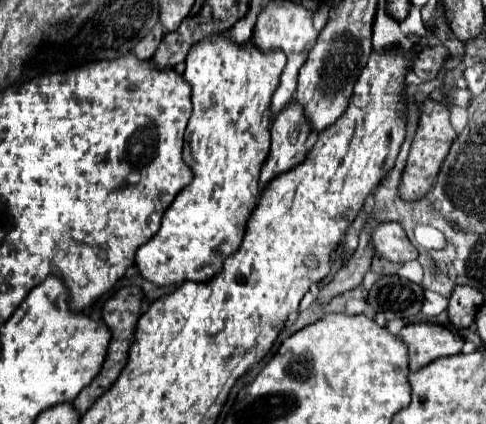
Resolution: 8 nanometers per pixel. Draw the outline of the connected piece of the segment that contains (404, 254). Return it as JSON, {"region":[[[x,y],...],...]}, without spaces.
{"region":[[[380,223],[372,233],[372,245],[376,255],[394,263],[412,261],[418,257],[416,247],[408,241],[404,229],[398,223]]]}

